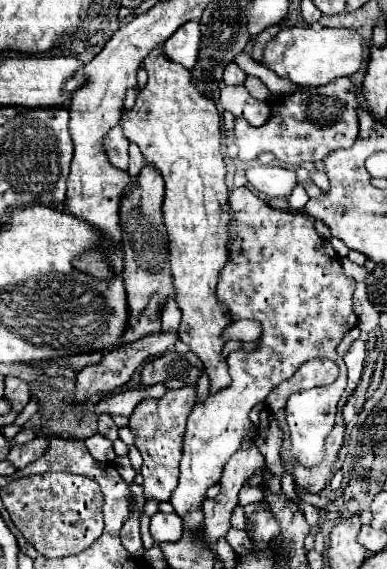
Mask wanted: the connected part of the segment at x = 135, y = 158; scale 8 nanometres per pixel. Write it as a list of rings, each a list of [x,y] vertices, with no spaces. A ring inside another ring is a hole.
[[[132,144],[130,146],[130,166],[128,166],[128,174],[130,174],[132,184],[136,184],[136,180],[140,176],[140,170],[142,170],[142,154],[140,154],[138,146]]]

